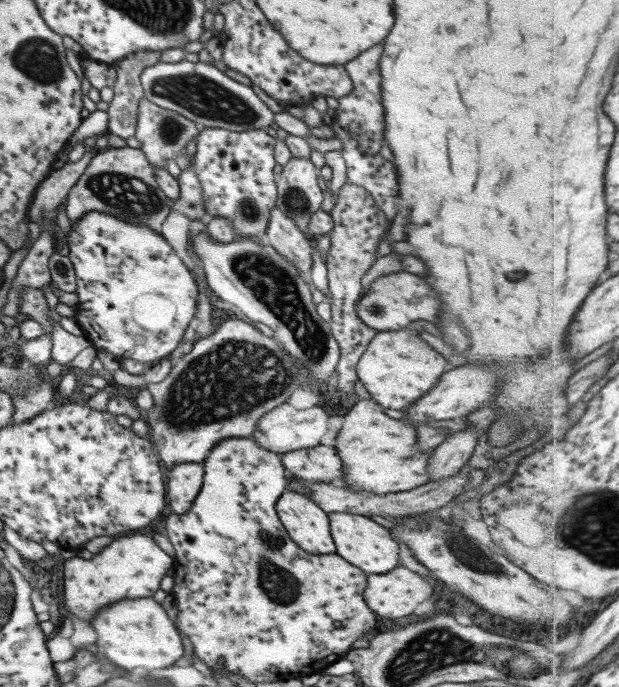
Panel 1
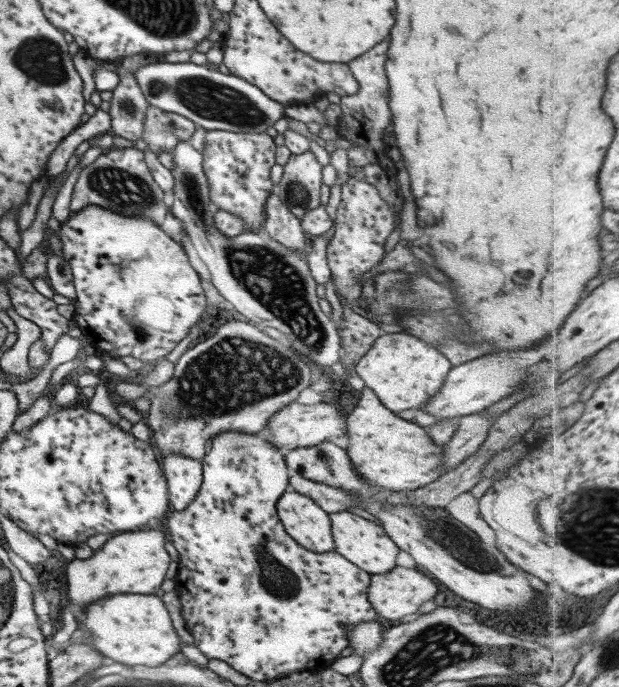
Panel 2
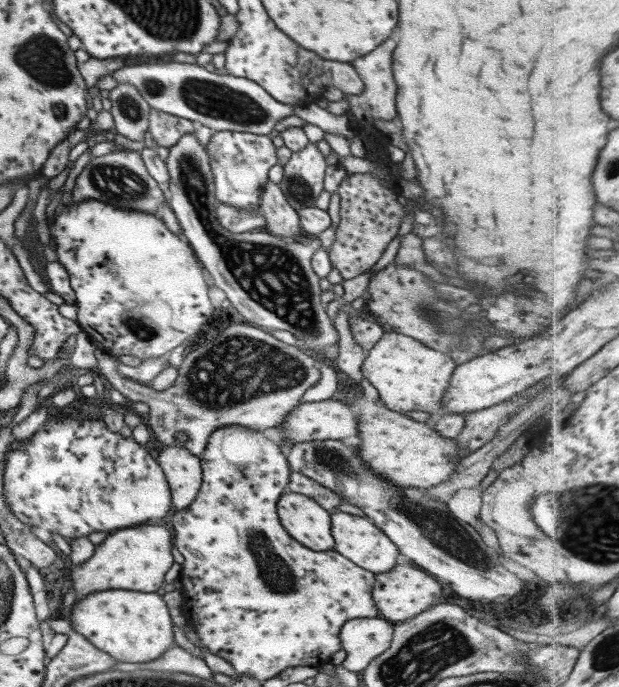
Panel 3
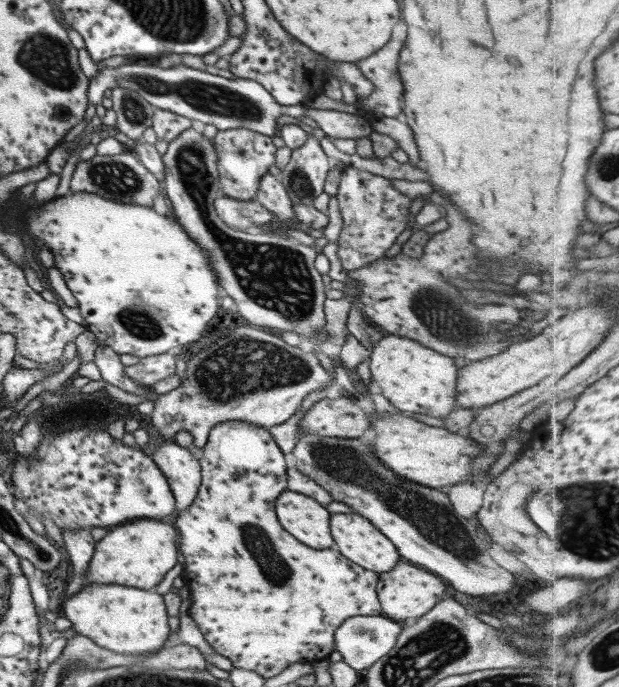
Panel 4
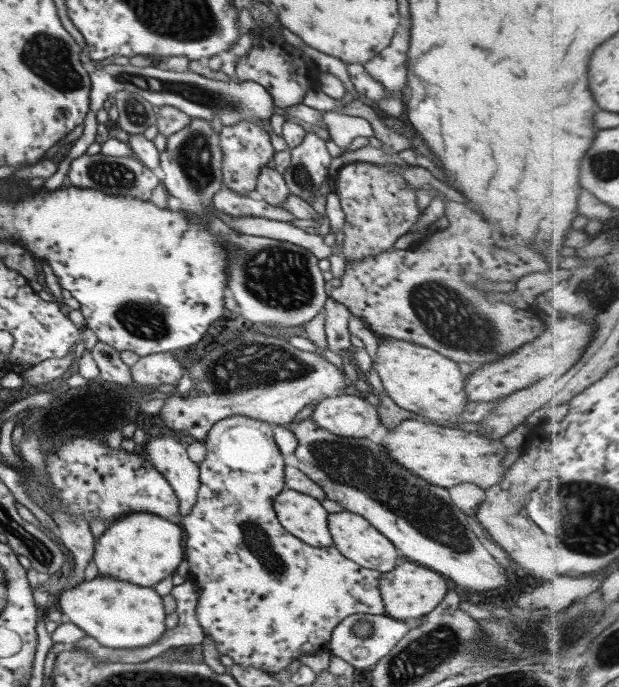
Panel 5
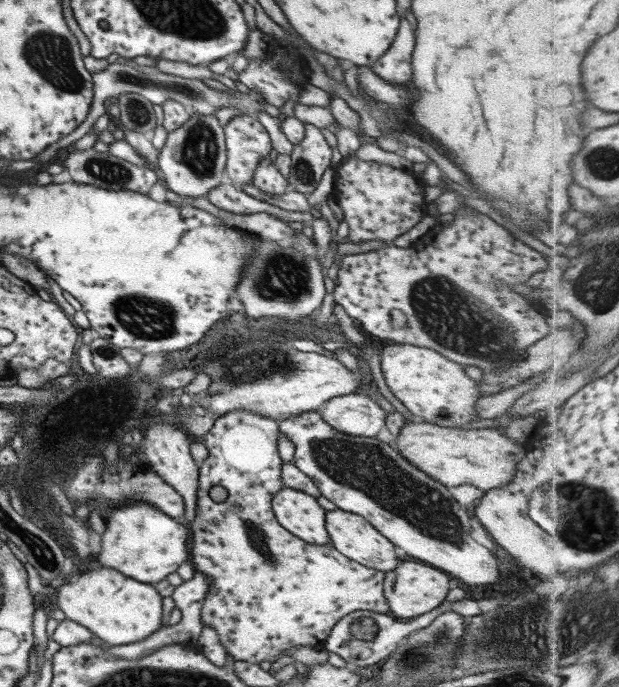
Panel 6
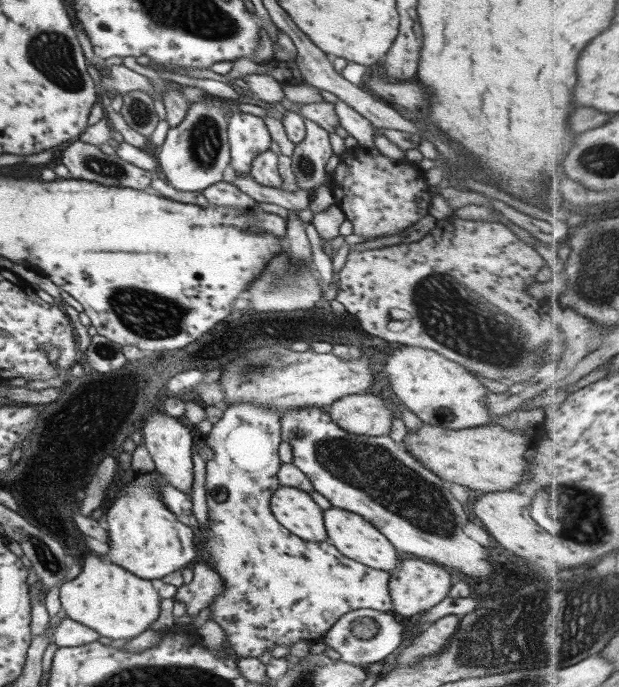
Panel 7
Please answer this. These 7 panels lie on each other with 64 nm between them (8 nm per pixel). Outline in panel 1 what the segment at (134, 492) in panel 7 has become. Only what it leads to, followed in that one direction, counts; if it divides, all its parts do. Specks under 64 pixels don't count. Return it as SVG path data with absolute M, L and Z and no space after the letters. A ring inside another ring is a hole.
M149 532L114 536L98 553L89 560L77 556L63 560L64 607L77 618L91 622L97 609L121 599L151 598L159 590L161 578L173 566L173 559L157 546Z

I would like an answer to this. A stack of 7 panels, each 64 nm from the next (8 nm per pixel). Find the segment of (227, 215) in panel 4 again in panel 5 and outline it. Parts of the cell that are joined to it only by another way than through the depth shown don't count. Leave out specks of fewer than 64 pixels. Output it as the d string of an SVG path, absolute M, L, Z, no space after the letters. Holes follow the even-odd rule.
M225 186L212 194L210 204L215 210L228 214L230 217L254 216L288 223L294 219L288 210L253 200L244 194L230 191Z

